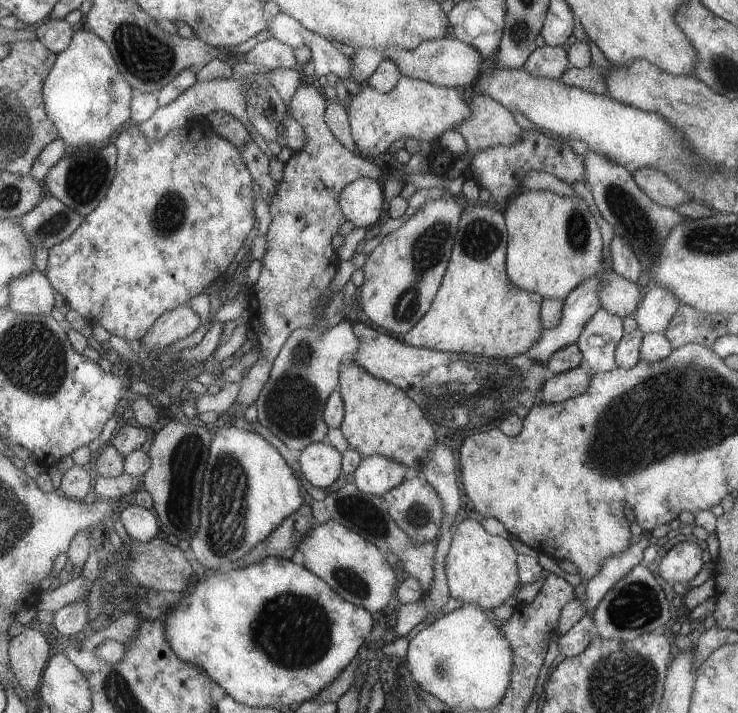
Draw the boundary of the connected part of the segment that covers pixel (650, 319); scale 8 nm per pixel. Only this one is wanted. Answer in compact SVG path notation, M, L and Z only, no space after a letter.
M655 284L643 296L642 303L633 317L637 330L643 333L661 333L673 318L679 302L663 286Z

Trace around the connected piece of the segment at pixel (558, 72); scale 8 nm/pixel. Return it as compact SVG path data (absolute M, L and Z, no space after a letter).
M559 46L535 47L523 63L523 70L531 76L558 79L570 66L566 51Z

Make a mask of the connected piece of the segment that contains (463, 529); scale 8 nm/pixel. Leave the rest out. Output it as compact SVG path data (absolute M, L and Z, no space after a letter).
M475 519L459 522L448 537L449 552L445 556L443 568L451 598L463 602L477 604L481 610L494 611L499 604L509 599L515 590L517 574L515 574L515 552L505 538L489 535Z

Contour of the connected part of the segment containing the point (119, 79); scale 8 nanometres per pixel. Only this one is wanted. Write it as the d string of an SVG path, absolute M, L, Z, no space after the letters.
M76 27L69 46L56 56L53 70L43 83L42 98L48 117L58 129L58 138L63 138L63 142L73 150L99 146L99 142L105 142L129 118L130 84L121 76L106 41L88 28Z

